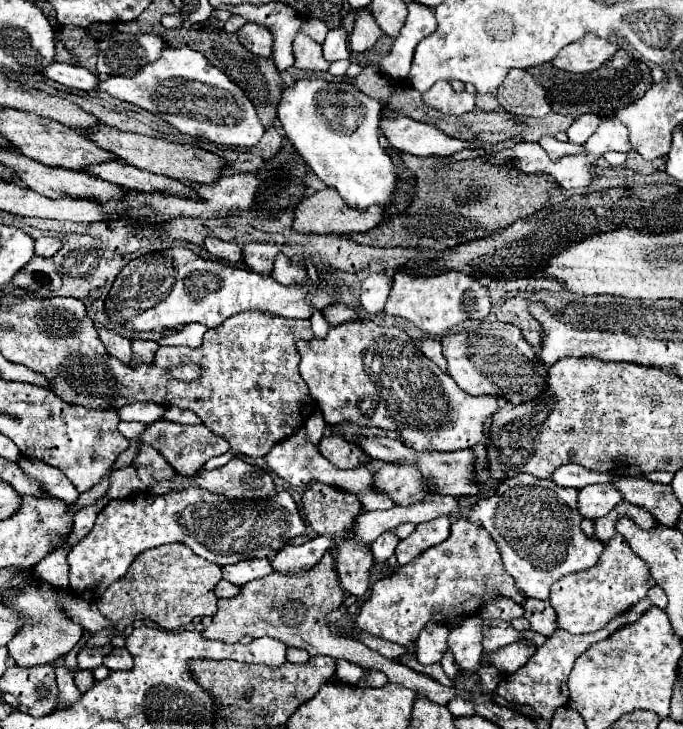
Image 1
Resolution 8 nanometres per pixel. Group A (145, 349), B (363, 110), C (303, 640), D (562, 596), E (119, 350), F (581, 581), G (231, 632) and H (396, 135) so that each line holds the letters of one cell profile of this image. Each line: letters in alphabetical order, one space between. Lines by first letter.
A
B
C G
D F
E
H

